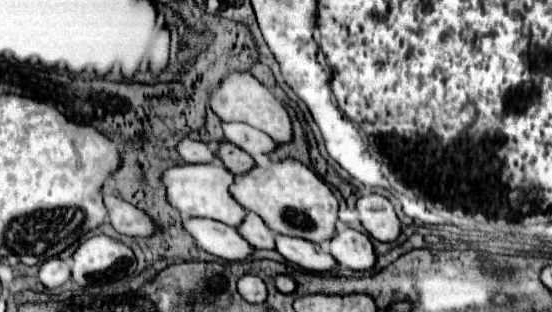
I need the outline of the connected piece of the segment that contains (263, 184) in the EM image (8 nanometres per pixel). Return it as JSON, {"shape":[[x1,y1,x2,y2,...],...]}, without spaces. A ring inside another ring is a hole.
{"shape":[[295,159,273,161,267,167,255,167,245,175,237,175,231,193,247,211,263,217,263,221,281,235,301,237,321,245,337,233,339,201,315,171]]}

